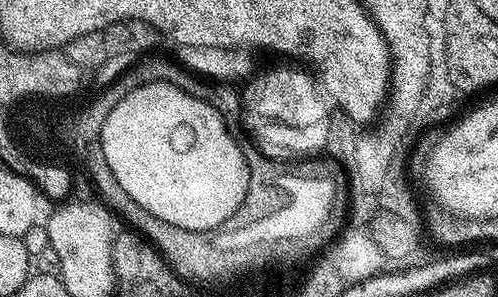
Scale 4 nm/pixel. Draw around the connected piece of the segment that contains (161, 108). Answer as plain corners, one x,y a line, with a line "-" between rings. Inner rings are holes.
156,81
151,84
140,86
132,90
116,106
112,106
112,114
106,116
102,126
102,153
116,178
119,189
129,194
130,199
136,201
144,210
152,210
156,218
164,222
172,222
172,226
180,226
184,230
212,230
213,227
219,226
226,218
233,215
233,212
244,202
245,195
249,192
249,167
246,165
246,158
242,153
242,145
236,139
236,136
226,129
226,124
222,121
223,113
218,111
206,101
194,97
192,94
185,93
184,90
178,89
172,84
164,81

